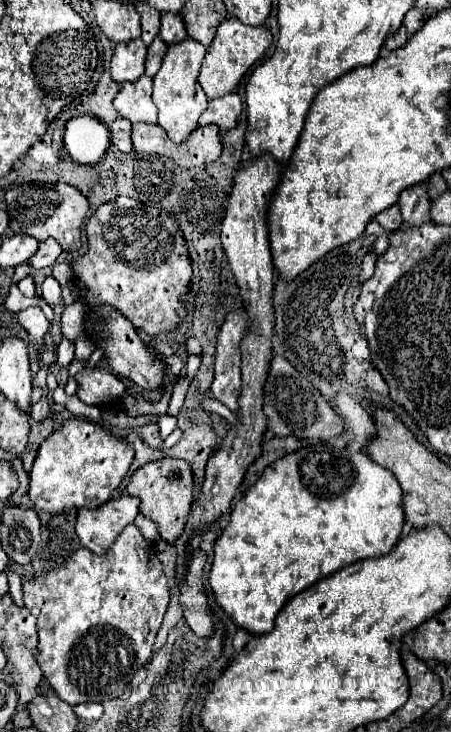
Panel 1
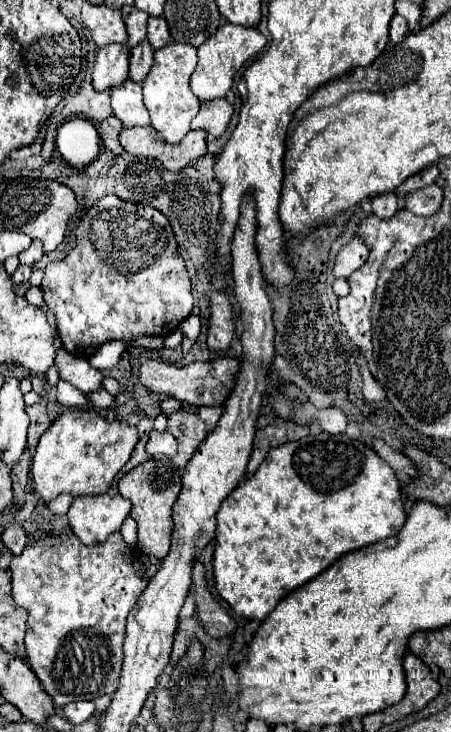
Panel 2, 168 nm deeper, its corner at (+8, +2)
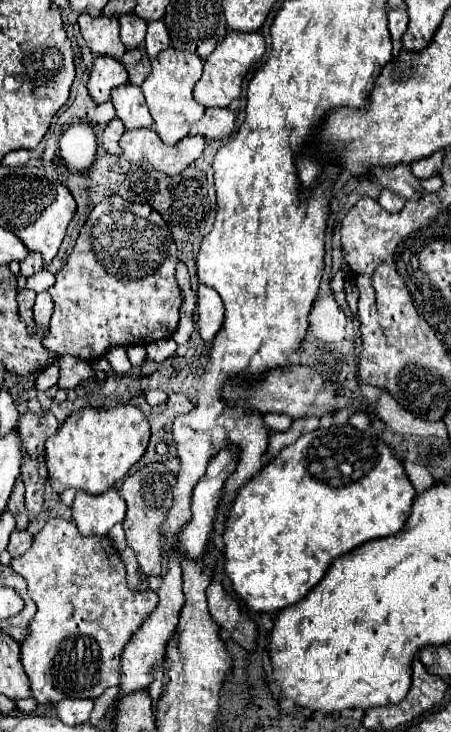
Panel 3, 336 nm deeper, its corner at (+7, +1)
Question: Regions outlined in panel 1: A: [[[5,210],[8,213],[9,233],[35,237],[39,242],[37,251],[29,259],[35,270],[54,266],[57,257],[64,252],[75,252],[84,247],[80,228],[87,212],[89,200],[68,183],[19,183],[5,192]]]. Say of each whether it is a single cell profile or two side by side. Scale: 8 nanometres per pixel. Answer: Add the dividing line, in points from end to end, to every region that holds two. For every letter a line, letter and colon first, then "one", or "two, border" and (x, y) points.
A: two, border (39, 242), (51, 237), (62, 251)

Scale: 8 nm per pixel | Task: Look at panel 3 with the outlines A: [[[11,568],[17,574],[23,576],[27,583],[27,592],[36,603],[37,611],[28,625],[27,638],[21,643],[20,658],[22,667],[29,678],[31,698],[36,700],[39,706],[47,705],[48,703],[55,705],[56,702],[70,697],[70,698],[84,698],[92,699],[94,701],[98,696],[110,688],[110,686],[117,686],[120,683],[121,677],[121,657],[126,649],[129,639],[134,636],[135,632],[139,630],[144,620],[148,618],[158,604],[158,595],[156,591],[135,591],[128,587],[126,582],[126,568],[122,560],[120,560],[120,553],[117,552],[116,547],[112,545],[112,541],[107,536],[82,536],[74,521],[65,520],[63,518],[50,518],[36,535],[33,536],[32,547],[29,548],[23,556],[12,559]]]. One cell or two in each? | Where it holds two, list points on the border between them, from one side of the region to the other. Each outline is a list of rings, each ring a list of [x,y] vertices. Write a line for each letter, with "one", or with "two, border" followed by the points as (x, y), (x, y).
A: one

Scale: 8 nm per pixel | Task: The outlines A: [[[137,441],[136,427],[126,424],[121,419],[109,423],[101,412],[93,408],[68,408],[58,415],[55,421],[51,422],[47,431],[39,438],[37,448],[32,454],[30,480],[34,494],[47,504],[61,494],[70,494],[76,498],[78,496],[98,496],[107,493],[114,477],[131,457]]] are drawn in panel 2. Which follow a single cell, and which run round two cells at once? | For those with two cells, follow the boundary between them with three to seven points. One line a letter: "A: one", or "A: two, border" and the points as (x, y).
A: one

